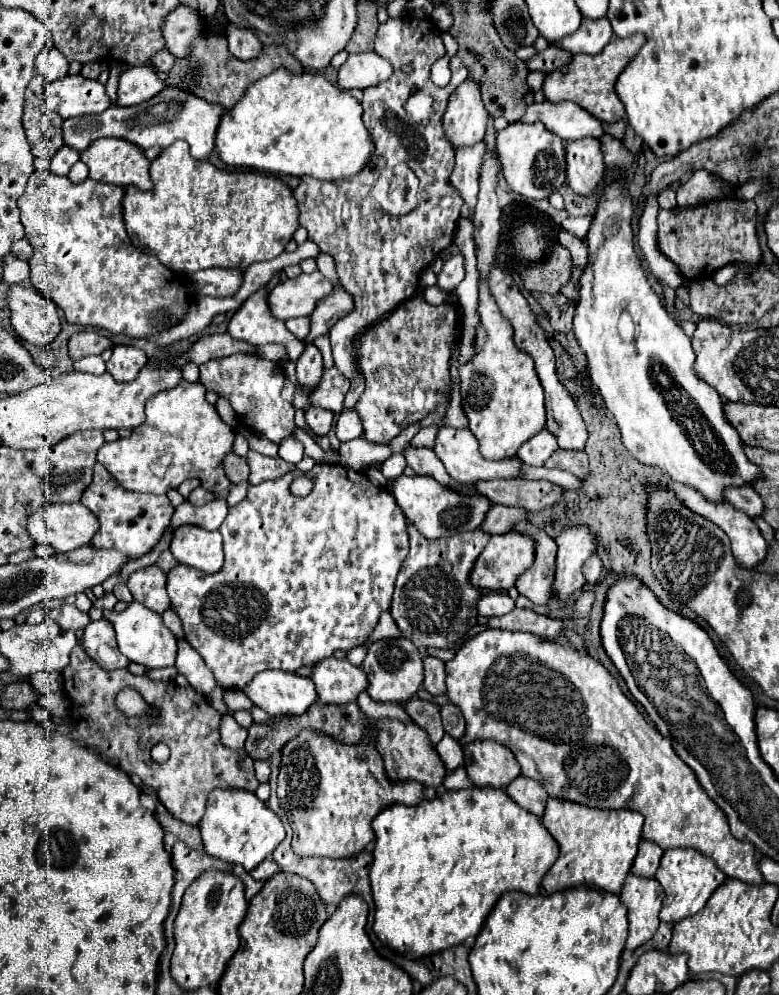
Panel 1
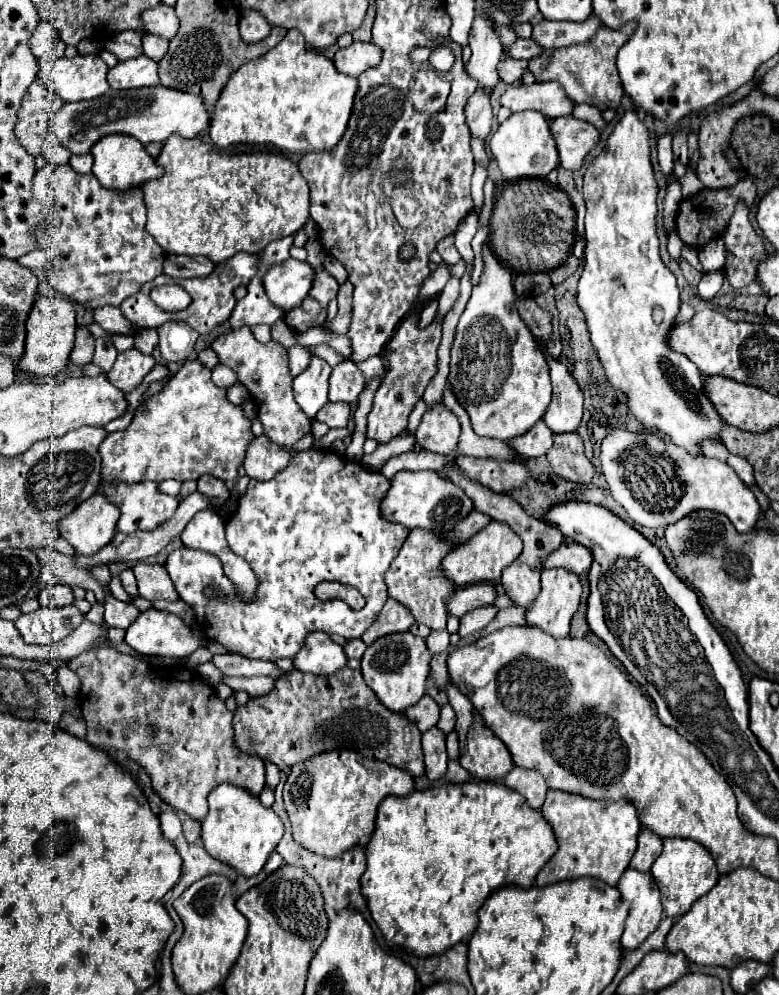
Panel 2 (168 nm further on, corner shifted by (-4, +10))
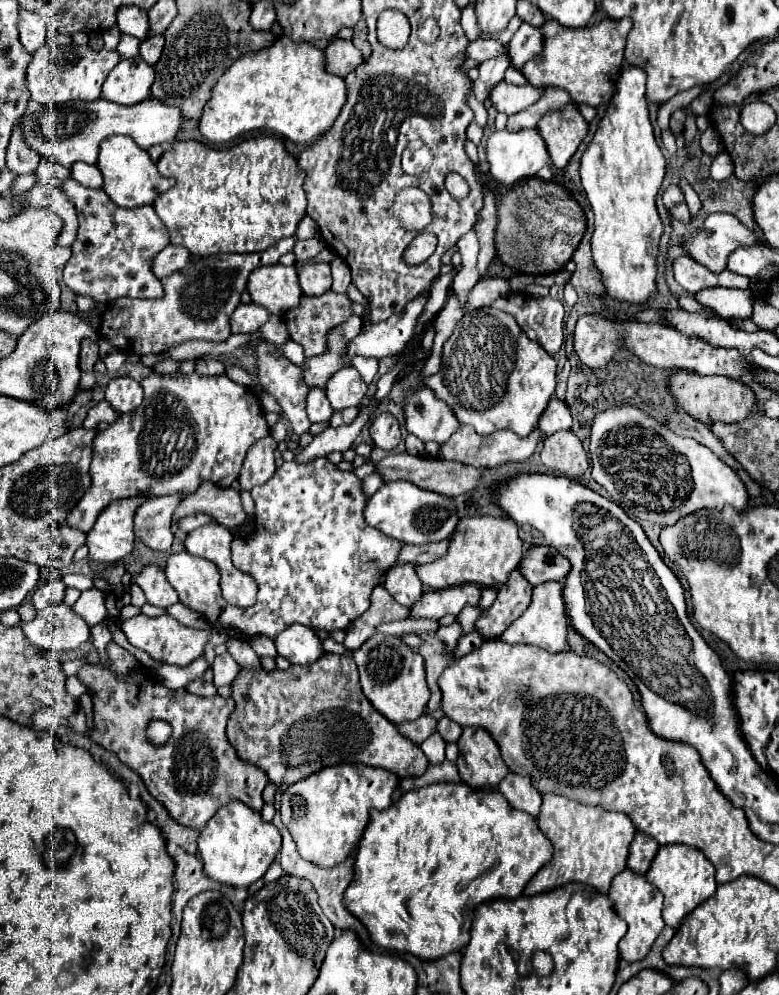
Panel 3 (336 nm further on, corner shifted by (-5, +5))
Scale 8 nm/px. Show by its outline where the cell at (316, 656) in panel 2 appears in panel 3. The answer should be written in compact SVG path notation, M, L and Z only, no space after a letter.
M301 624L289 626L289 630L281 632L277 636L275 646L277 646L279 656L283 656L291 664L299 664L299 666L311 666L321 656L325 656L323 642L317 636L317 632L313 628L301 626Z

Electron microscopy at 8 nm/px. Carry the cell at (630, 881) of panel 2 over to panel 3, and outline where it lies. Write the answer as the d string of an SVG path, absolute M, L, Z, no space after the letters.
M623 870L617 878L613 878L613 886L609 890L609 900L615 904L615 912L625 918L629 930L627 936L619 942L619 956L625 962L637 962L641 958L645 958L645 954L649 952L651 944L655 942L655 938L661 934L661 930L665 928L665 922L661 918L661 908L663 908L663 894L653 888L645 876L641 874L633 874L633 870Z

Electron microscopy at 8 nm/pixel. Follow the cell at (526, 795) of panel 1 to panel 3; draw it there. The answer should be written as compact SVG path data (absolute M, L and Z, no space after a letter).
M511 772L505 780L501 780L499 792L507 798L507 802L513 808L523 810L523 812L527 812L531 816L537 816L539 814L541 794L535 790L531 778L523 776L523 774Z

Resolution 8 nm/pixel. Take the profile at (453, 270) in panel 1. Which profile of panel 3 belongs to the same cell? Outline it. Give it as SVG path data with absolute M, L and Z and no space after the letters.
M429 292L419 294L411 302L407 302L399 314L393 314L393 318L379 324L367 324L367 328L347 346L349 358L359 354L381 360L385 356L401 354L401 350L415 334L415 326L425 312L427 300Z

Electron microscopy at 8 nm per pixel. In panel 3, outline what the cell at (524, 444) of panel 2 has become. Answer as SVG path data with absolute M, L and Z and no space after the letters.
M461 426L453 438L449 438L449 442L445 442L441 446L441 454L437 458L441 460L457 460L475 468L495 468L495 466L503 466L509 462L525 462L533 456L537 444L543 440L543 432L537 428L533 430L529 436L519 438L517 434L509 432L509 430L497 430L489 436L479 436L471 426Z

